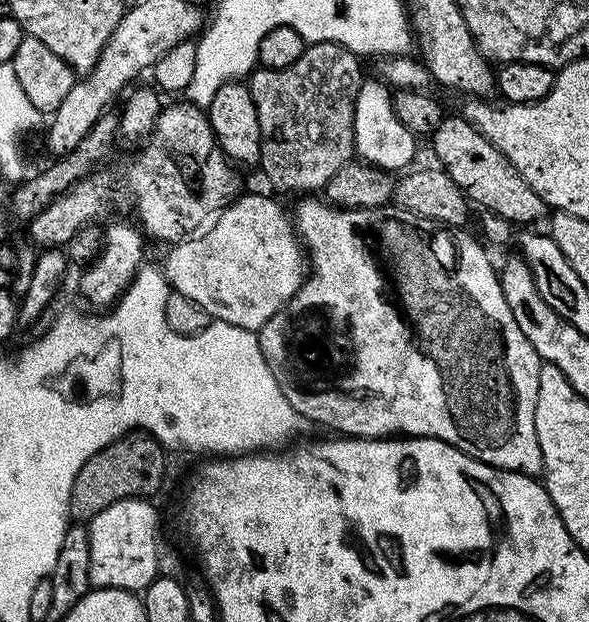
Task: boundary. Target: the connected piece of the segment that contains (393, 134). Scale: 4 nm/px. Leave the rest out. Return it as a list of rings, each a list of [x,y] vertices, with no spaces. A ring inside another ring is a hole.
[[[364,80],[357,91],[355,104],[355,151],[368,166],[378,166],[386,171],[394,171],[393,169],[403,171],[412,164],[410,161],[415,157],[417,137],[407,130],[401,119],[397,119],[391,102],[392,96],[392,90],[382,81]]]

